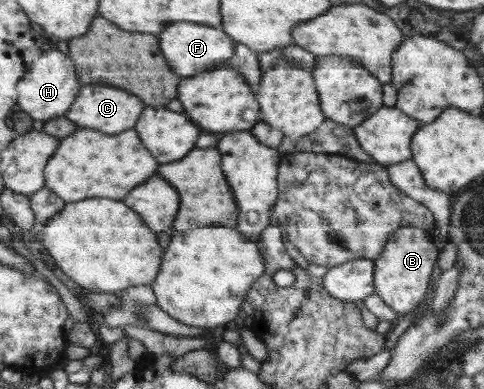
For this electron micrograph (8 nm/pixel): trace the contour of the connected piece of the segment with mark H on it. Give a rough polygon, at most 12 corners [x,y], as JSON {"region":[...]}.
{"region":[[47,48],[20,82],[22,110],[66,115],[82,91],[74,58]]}

